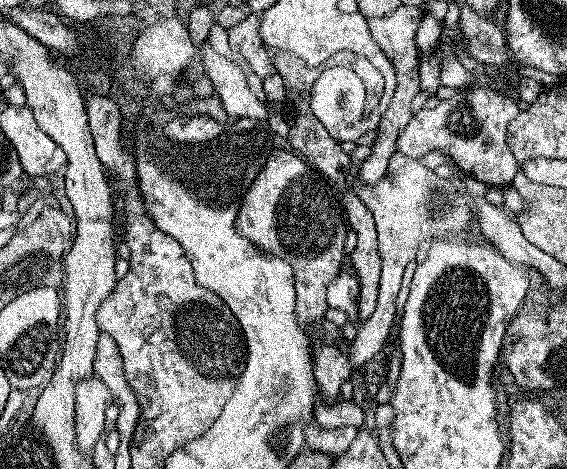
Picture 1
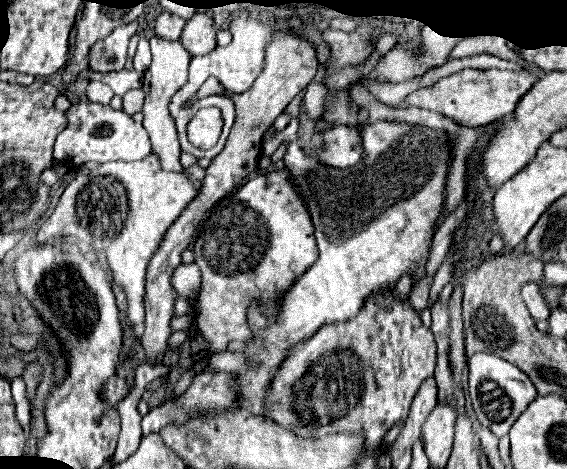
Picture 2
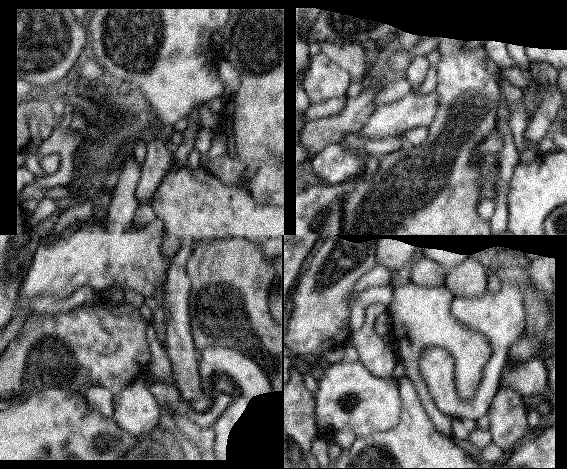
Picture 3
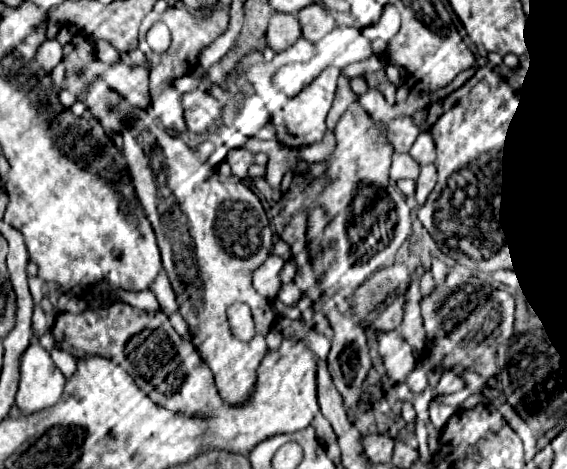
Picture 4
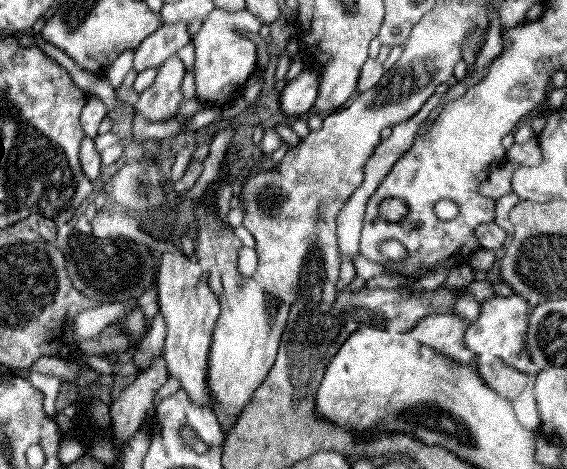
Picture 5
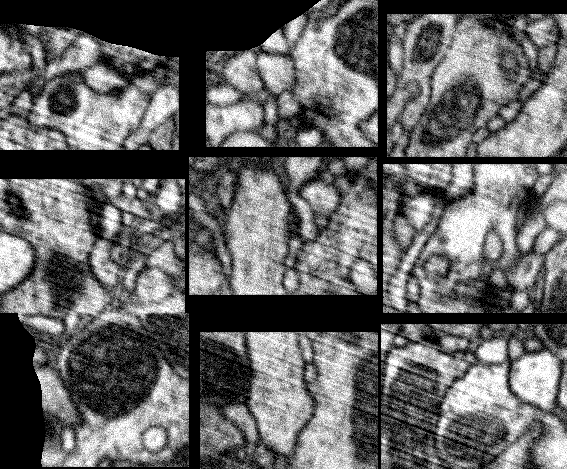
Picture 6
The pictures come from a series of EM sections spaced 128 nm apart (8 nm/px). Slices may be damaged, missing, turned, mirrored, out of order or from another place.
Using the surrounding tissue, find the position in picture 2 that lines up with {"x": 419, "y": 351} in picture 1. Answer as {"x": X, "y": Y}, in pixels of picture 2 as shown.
{"x": 103, "y": 349}

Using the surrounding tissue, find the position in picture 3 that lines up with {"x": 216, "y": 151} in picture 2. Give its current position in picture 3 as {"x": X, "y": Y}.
{"x": 485, "y": 410}

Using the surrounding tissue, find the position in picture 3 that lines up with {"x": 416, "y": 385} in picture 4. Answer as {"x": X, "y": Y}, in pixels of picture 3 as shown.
{"x": 60, "y": 177}

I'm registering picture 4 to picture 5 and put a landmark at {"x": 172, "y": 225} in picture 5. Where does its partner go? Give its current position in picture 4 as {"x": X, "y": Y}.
{"x": 340, "y": 252}

